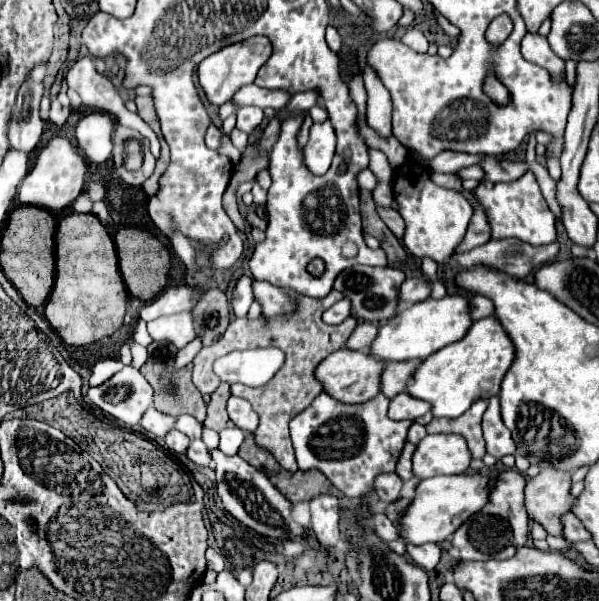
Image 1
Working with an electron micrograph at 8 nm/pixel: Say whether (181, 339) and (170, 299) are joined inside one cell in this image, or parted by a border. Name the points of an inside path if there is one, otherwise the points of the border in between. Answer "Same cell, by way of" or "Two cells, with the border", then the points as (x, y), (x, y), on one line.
Two cells, with the border (147, 323), (156, 320), (160, 317), (167, 317), (173, 314), (178, 314), (187, 311), (188, 309), (192, 309)

